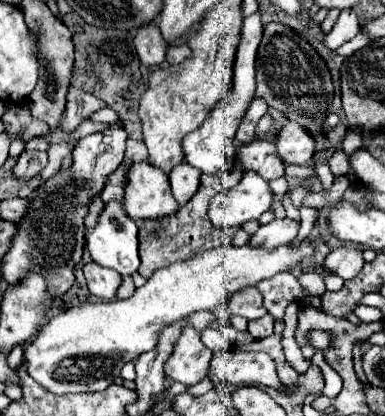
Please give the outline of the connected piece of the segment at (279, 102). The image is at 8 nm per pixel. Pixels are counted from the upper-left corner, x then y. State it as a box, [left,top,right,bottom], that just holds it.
[254,22,334,146]

